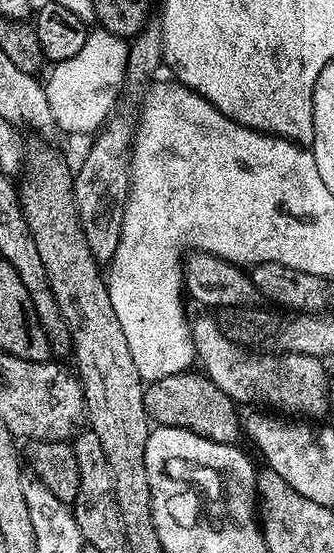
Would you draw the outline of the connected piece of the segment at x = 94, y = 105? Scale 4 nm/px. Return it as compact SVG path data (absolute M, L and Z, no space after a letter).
M107 53L104 57L99 57L95 65L87 65L86 56L80 55L73 59L65 59L54 66L55 69L45 77L45 88L49 99L49 111L53 111L53 119L60 130L67 133L88 133L94 134L102 129L103 122L112 116L115 105L115 57Z

